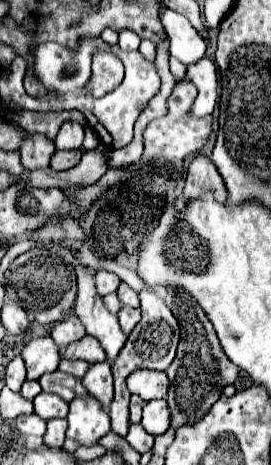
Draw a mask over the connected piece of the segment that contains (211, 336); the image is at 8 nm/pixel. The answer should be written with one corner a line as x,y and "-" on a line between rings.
169,291
165,303
171,307
181,327
181,343
177,349
177,357
167,369
171,381
167,403
171,409
171,427
177,429
187,423
189,425
197,423
211,409
211,405
223,395
225,385
233,385
237,381
239,367
229,361
225,351
221,349
213,325
207,321
203,309
199,305
193,305
193,299
187,293

